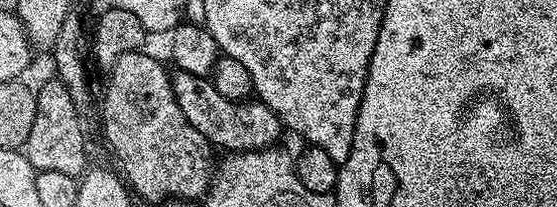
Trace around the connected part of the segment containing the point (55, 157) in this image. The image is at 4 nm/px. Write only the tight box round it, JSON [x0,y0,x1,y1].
[23,77,87,177]

